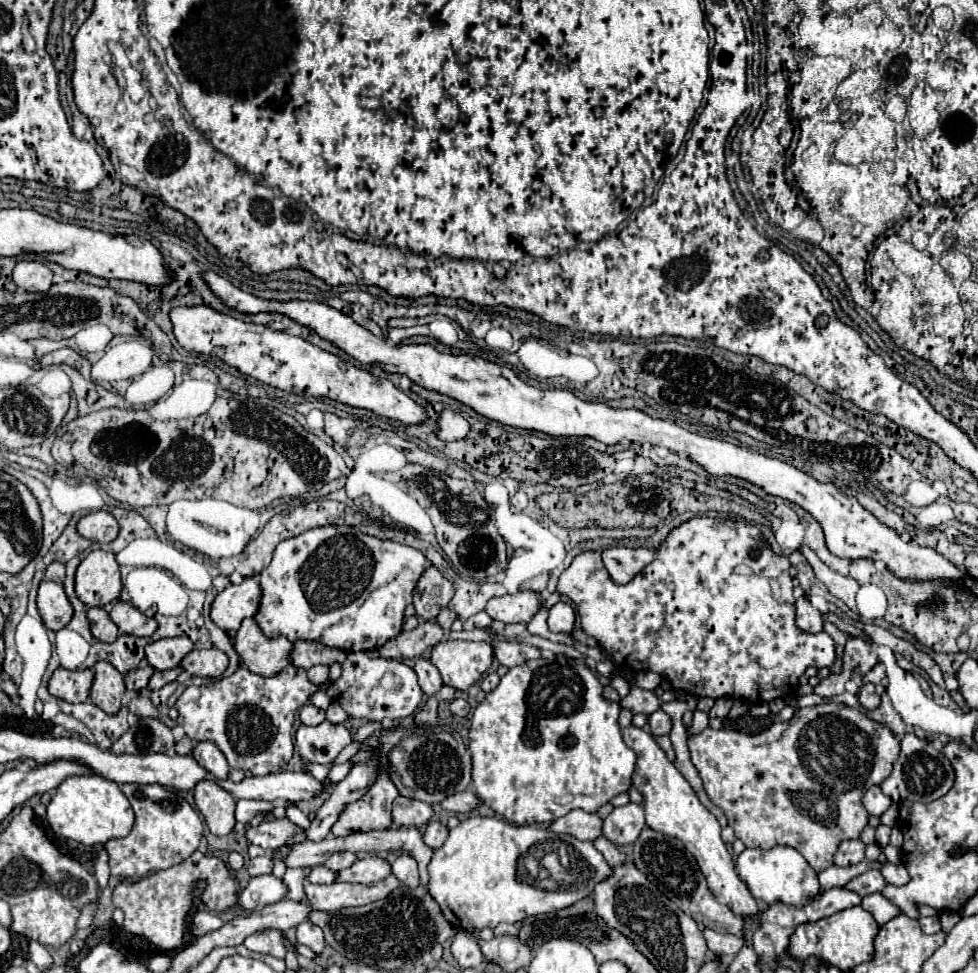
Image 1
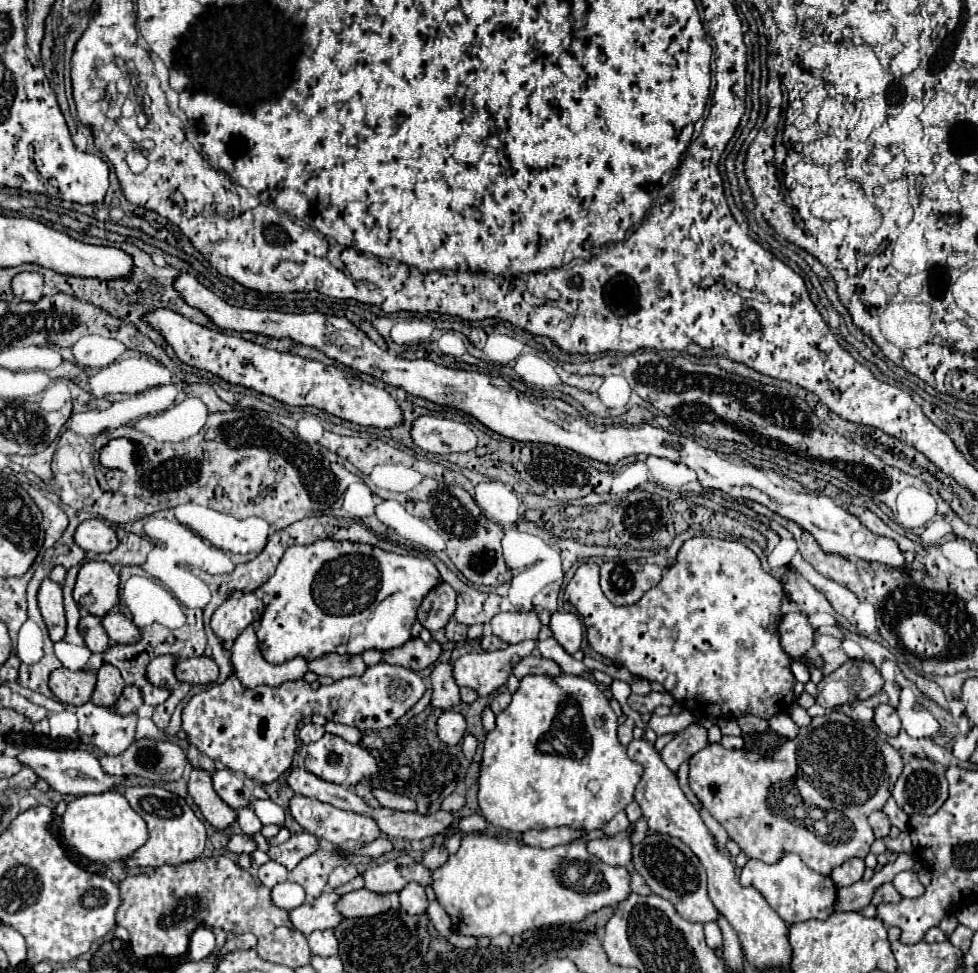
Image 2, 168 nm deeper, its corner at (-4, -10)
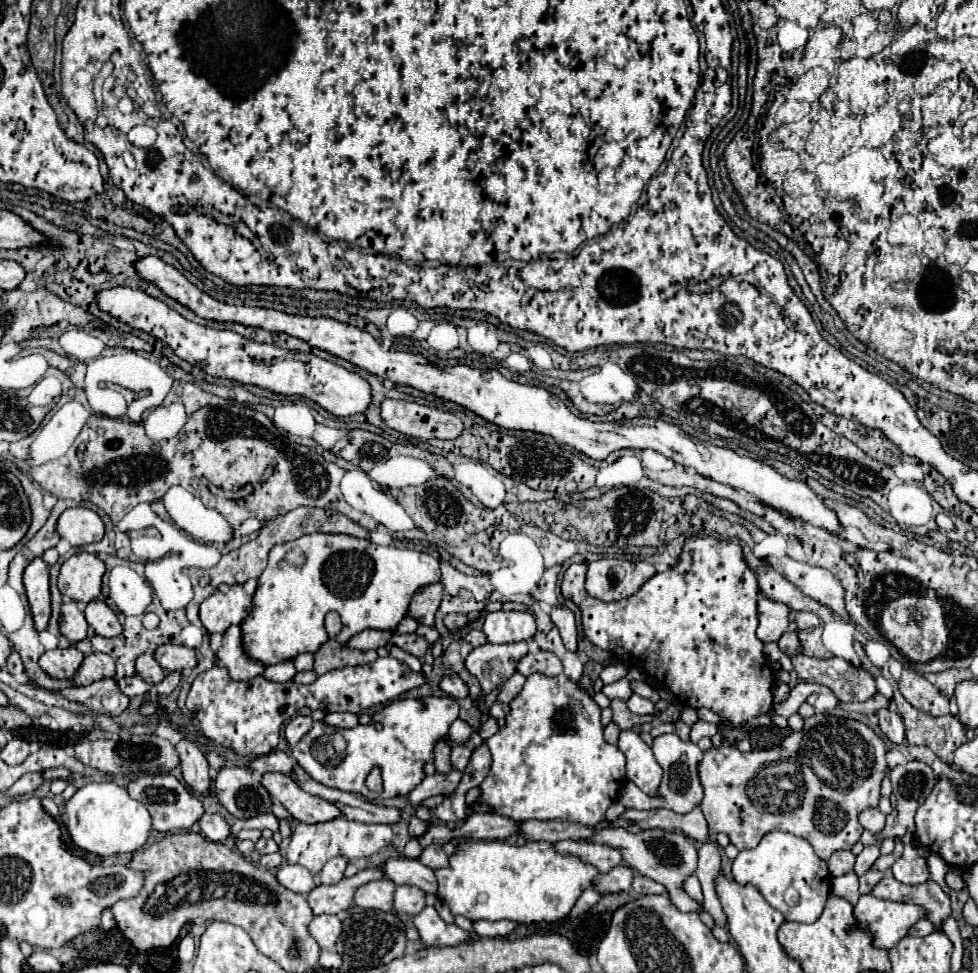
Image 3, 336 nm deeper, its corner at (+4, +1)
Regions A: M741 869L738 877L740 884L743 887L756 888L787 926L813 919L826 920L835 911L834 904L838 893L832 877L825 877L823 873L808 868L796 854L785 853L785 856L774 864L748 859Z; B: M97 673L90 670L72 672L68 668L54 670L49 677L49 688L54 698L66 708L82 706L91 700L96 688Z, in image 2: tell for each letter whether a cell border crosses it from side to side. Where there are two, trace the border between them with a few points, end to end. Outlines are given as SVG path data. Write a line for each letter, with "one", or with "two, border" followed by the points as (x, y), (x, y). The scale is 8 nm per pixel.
A: one
B: one

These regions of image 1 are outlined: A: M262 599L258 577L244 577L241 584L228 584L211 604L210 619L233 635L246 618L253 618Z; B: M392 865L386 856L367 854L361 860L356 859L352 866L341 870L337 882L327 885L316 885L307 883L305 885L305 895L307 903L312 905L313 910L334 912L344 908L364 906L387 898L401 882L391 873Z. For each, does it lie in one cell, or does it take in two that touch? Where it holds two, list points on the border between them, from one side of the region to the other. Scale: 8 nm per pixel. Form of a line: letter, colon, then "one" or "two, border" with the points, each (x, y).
A: one
B: two, border (391, 873), (382, 880), (370, 884), (337, 881)

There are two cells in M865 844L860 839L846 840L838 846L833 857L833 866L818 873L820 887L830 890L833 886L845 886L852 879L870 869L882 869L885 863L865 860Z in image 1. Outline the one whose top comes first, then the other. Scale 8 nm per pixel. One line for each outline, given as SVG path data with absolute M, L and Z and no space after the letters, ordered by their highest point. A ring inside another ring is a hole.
M860 839L846 840L838 846L833 857L833 865L840 867L853 866L865 861L865 844Z
M863 861L853 866L840 867L830 866L818 873L820 887L825 890L830 890L833 886L845 886L852 879L866 873L870 869L882 869L885 863L879 861Z

